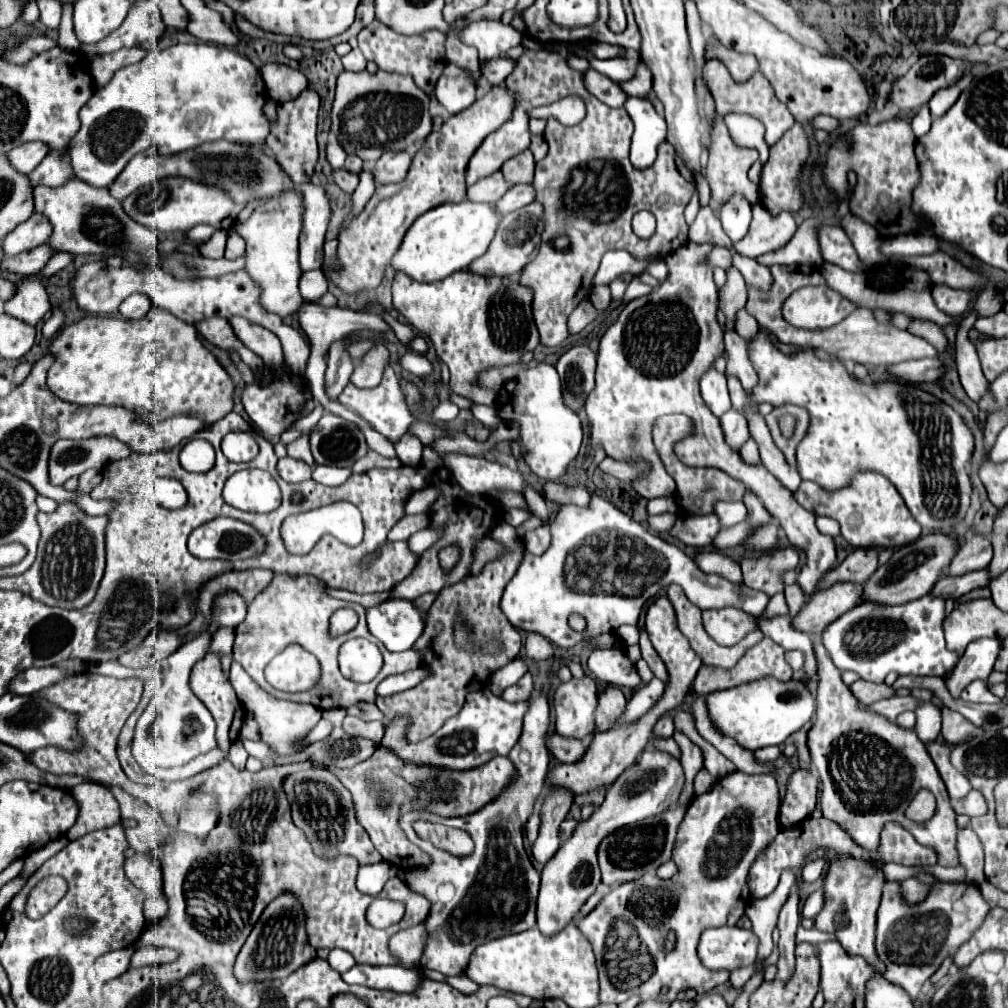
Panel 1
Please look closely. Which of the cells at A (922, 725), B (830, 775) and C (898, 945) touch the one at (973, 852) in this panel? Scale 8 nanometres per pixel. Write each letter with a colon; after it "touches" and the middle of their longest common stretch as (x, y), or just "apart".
A: apart
B: touches (956, 847)
C: touches (972, 883)

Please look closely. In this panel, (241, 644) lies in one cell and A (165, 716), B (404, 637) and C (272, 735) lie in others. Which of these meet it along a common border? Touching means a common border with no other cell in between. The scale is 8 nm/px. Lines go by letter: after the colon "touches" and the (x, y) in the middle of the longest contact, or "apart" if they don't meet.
A: touches (244, 619)
B: touches (379, 640)
C: touches (315, 706)

